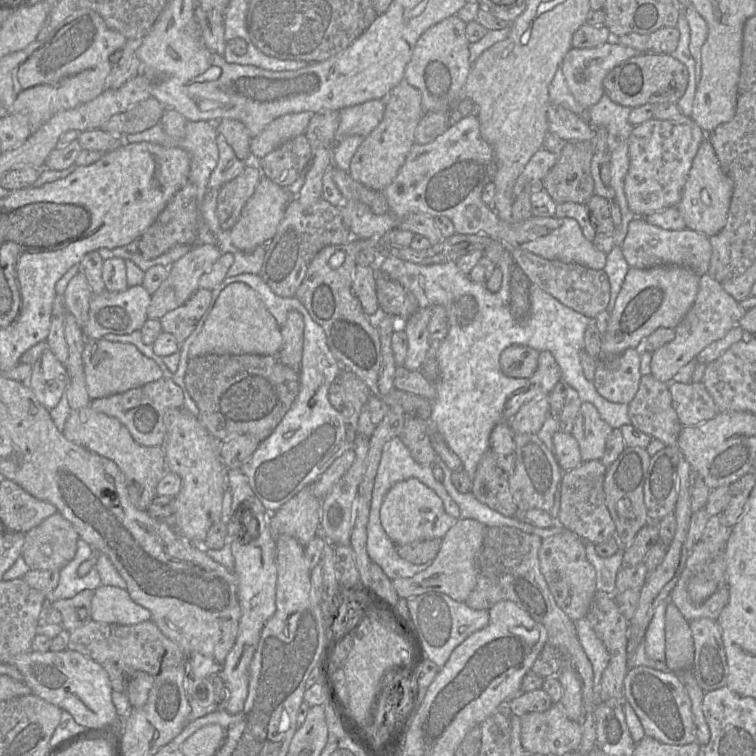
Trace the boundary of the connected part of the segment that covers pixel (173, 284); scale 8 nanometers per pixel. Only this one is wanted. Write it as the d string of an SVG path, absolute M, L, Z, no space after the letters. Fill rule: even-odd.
M197 245L168 267L168 277L152 295L147 319L160 320L167 312L183 305L199 289L201 276L210 272L221 256L218 245Z

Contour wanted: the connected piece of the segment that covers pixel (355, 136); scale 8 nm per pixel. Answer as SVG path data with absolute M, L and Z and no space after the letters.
M376 99L339 111L339 125L332 147L336 168L349 173L352 157L364 138L378 126L384 109L385 99Z

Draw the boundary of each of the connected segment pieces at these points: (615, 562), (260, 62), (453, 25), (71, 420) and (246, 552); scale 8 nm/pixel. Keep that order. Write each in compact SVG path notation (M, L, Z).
M585 541L585 550L587 559L596 572L596 590L614 595L617 573L622 567L624 547L610 557L601 557L596 552L595 544Z
M230 41L226 43L224 58L228 63L251 65L263 70L292 71L306 67L308 62L297 60L281 60L261 52L252 42L247 42L247 51L244 55L236 55L231 48Z
M452 15L427 29L417 40L412 57L405 68L404 79L418 89L426 112L448 112L458 101L471 72L466 23Z
M90 406L71 410L62 433L68 441L112 460L125 476L133 505L139 510L147 511L151 501L156 497L157 484L168 471L165 452L161 446L139 445L118 419L96 412Z
M263 507L262 513L248 513L247 511L238 512L234 514L236 517L233 522L246 528L251 533L251 526L248 522L248 517L257 520L258 533L255 538L252 538L248 542L244 542L240 536L234 538L231 543L231 552L234 557L234 568L233 572L237 577L238 581L238 600L241 609L241 616L238 625L238 633L236 641L230 652L228 653L224 661L224 675L225 685L229 692L229 701L226 705L226 710L232 714L238 714L243 710L245 700L248 695L248 684L249 684L249 665L257 648L260 633L267 620L276 611L276 584L277 584L277 564L276 564L276 541L271 533L269 526L269 512Z

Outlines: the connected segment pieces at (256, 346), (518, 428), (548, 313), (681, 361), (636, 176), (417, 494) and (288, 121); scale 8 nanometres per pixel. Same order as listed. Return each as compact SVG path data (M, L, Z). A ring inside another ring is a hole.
M238 282L221 291L201 333L190 346L189 359L206 354L276 355L281 346L281 329L260 295L247 284Z
M549 396L525 403L509 425L514 434L537 434L550 412Z
M505 248L498 263L498 268L503 274L502 284L500 290L495 293L489 291L485 284L473 282L469 276L460 271L454 261L442 264L419 265L401 260L395 256L383 254L375 266L376 272L388 275L391 279L398 281L407 291L410 291L416 297L420 308L442 305L446 309L449 330L446 337L437 346L436 357L439 363L440 376L434 384L437 395L432 401L431 414L427 422L429 425L429 437L431 438L432 433L435 432L444 439L449 449L462 461L463 469L471 480L473 480L480 459L490 448L490 432L497 423L502 421L507 399L517 390L524 388L529 381L527 378L506 376L500 368L499 359L501 353L509 346L516 345L516 343L525 343L525 341L534 339L531 332L539 331L539 329L532 327L544 326L543 321L549 321L551 318L562 319L557 320L557 323L564 324L559 332L563 331L564 326L570 327L570 334L572 335L575 332L573 338L580 338L579 334L583 331L582 340L590 321L590 318L565 306L534 283L531 283L529 287L529 311L523 318L516 318L510 309L510 278L513 265L514 260L511 251L509 248Z
M707 273L700 277L699 290L695 301L675 328L675 338L652 353L646 372L663 383L669 383L680 368L688 364L709 344L723 338L747 310Z
M682 114L666 120L651 118L633 127L628 139L630 163L624 179L624 192L628 207L636 217L644 218L677 206L705 133L691 115Z
M409 478L397 482L386 493L380 509L380 521L395 545L405 545L424 539L442 539L456 518L445 512L441 498L432 489L416 478Z
M303 111L274 119L251 140L251 152L257 158L263 158L283 143L303 135L313 114L309 111Z

